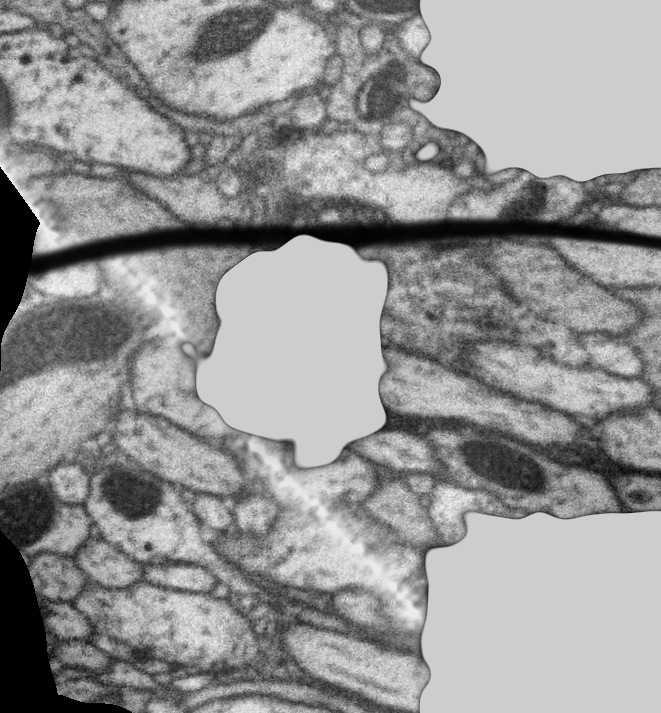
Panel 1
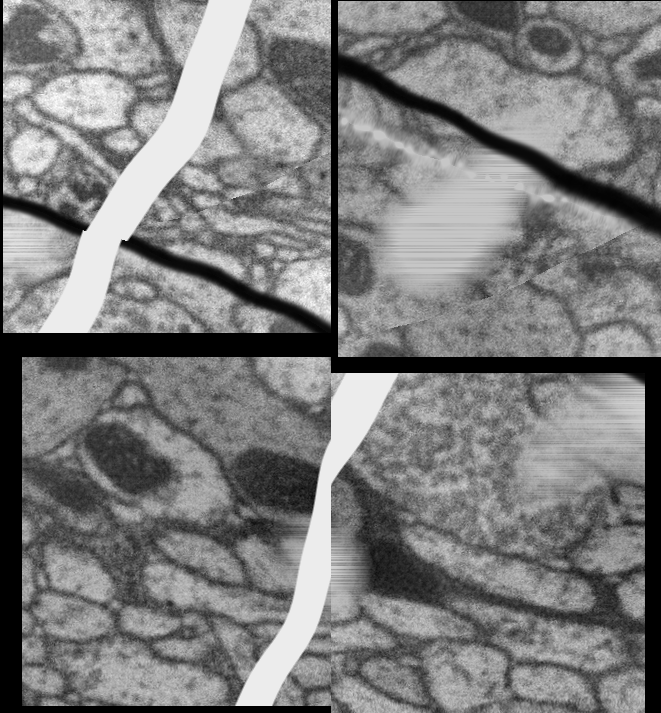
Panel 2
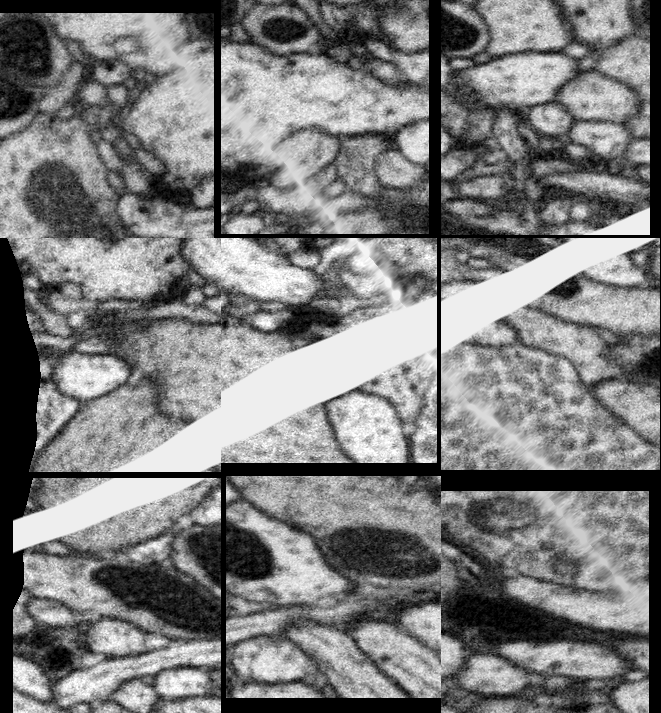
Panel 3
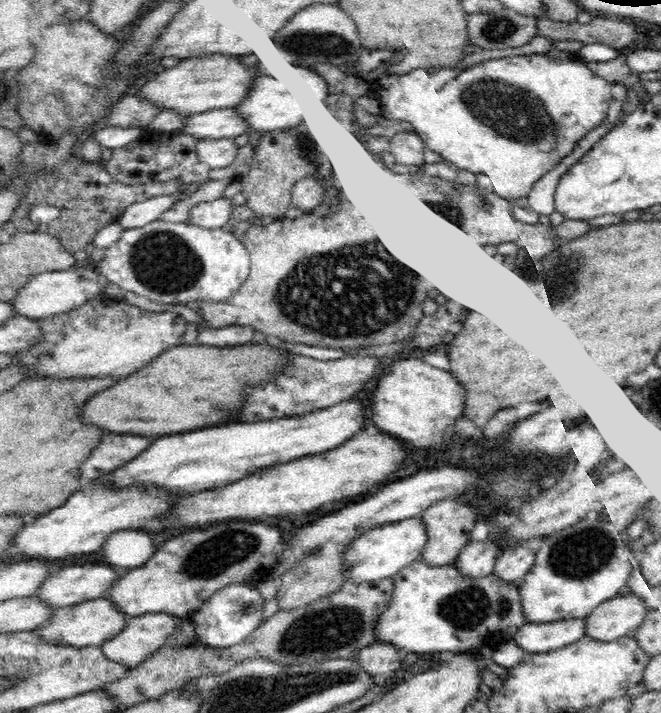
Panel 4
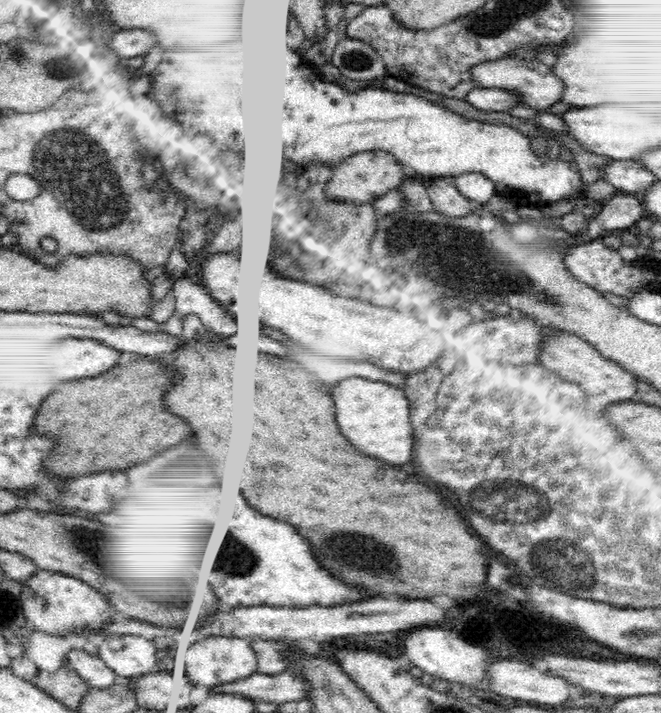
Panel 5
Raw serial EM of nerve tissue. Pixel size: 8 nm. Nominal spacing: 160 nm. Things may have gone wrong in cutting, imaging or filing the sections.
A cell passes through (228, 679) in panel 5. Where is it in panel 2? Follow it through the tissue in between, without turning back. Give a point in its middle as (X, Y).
(171, 587)

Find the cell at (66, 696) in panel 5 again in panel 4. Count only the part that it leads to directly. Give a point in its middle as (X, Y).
(660, 630)

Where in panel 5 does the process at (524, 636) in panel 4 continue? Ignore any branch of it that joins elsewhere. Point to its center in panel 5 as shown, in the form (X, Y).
(281, 689)

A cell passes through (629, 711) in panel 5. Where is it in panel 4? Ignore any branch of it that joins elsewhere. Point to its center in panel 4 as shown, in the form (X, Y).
(141, 637)

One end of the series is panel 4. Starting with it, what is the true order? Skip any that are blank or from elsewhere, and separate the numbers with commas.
4, 1, 2, 3, 5

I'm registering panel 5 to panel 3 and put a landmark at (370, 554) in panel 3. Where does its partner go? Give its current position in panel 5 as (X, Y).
(340, 554)

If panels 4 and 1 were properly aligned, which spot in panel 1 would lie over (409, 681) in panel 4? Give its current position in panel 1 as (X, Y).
(307, 618)

